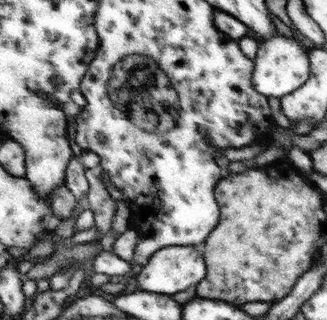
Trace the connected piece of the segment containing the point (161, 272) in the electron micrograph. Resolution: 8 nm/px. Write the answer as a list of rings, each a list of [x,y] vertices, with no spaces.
[[[181,245],[163,247],[155,251],[155,254],[148,259],[147,265],[137,268],[136,274],[137,286],[143,291],[173,295],[179,291],[185,291],[191,285],[199,285],[205,277],[205,271],[208,273],[208,267],[204,258],[204,247],[202,245]]]

